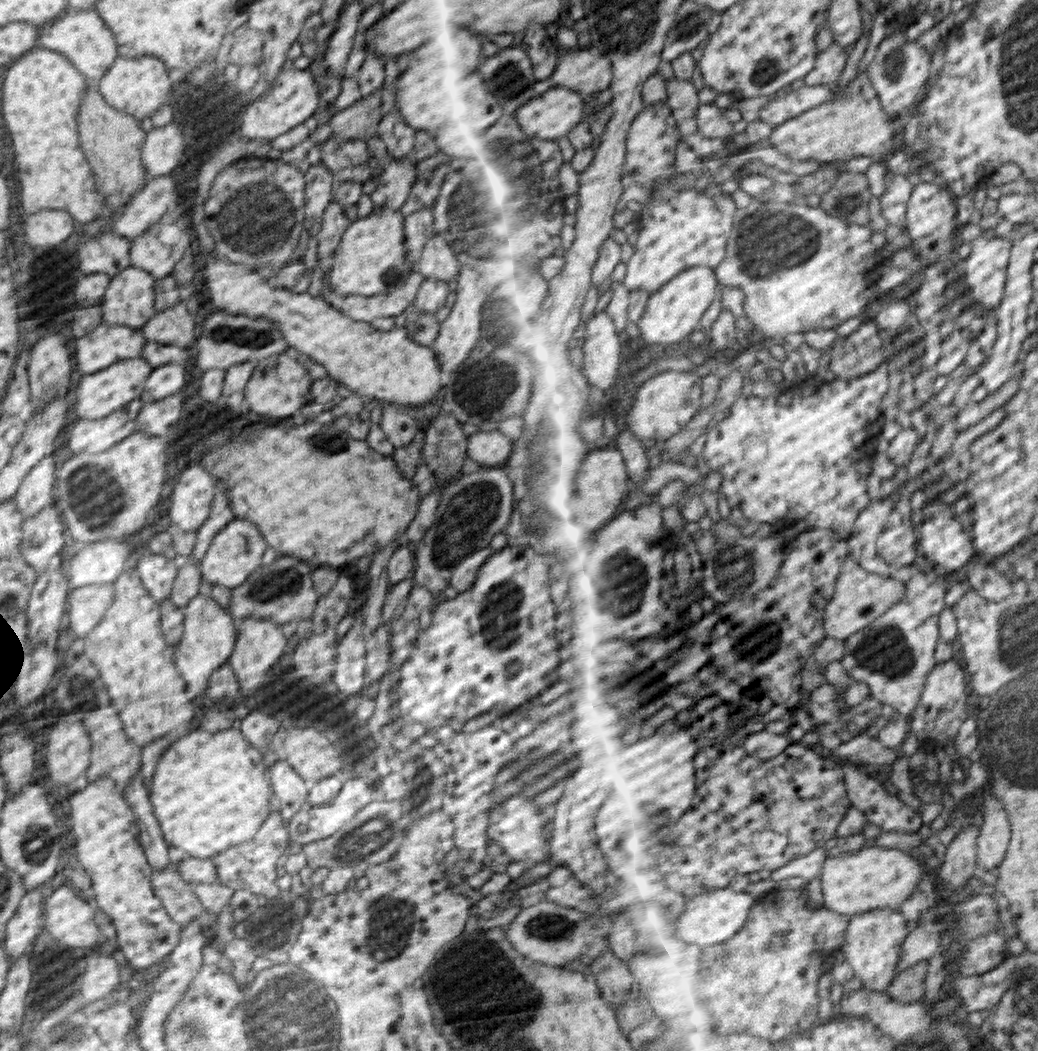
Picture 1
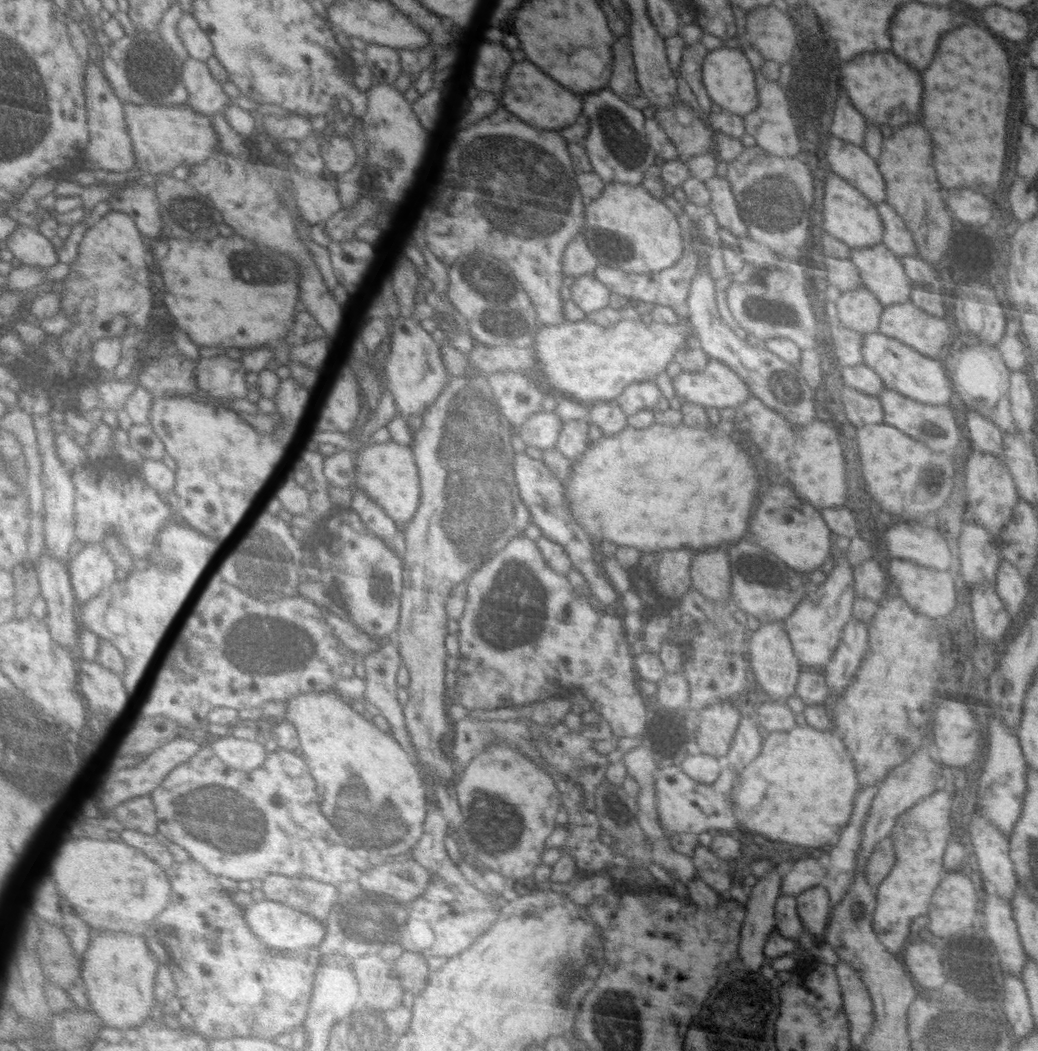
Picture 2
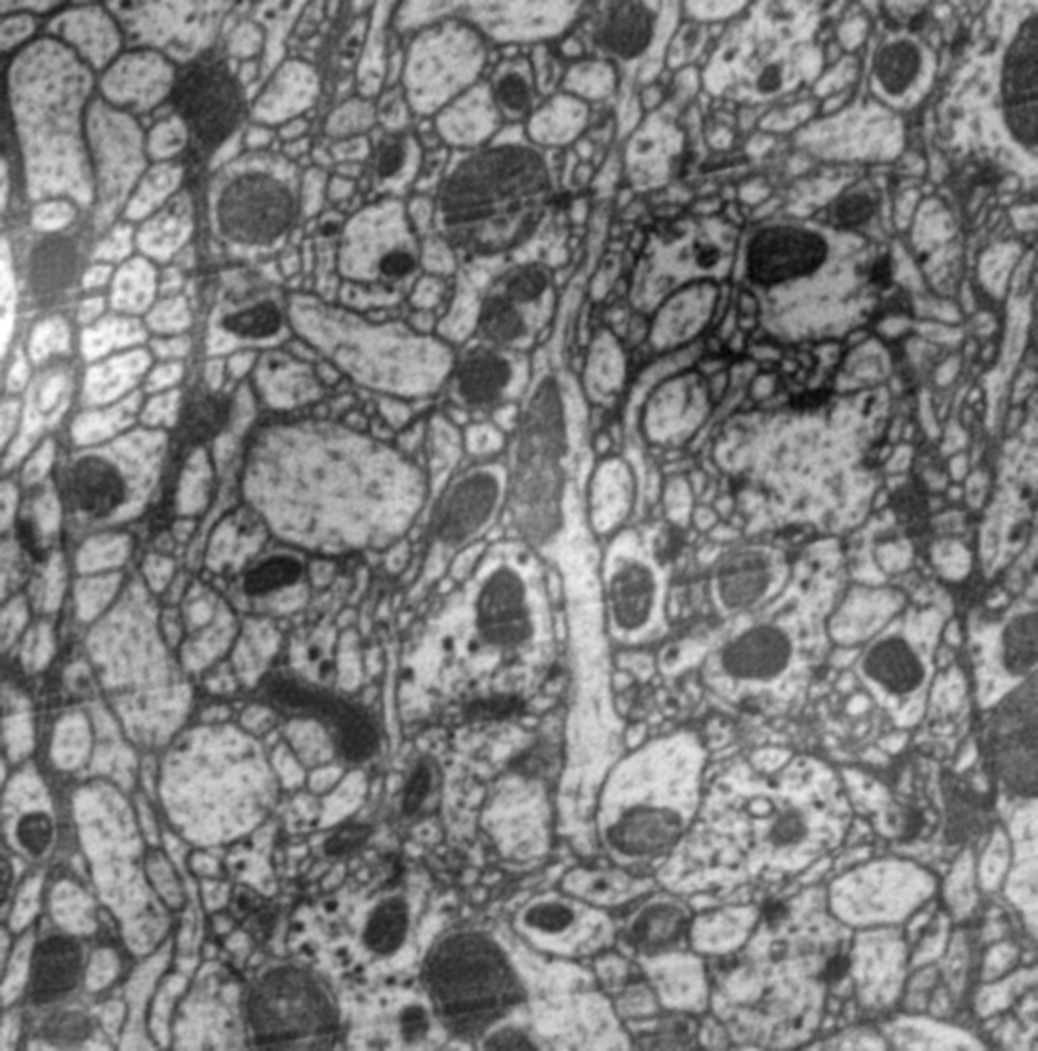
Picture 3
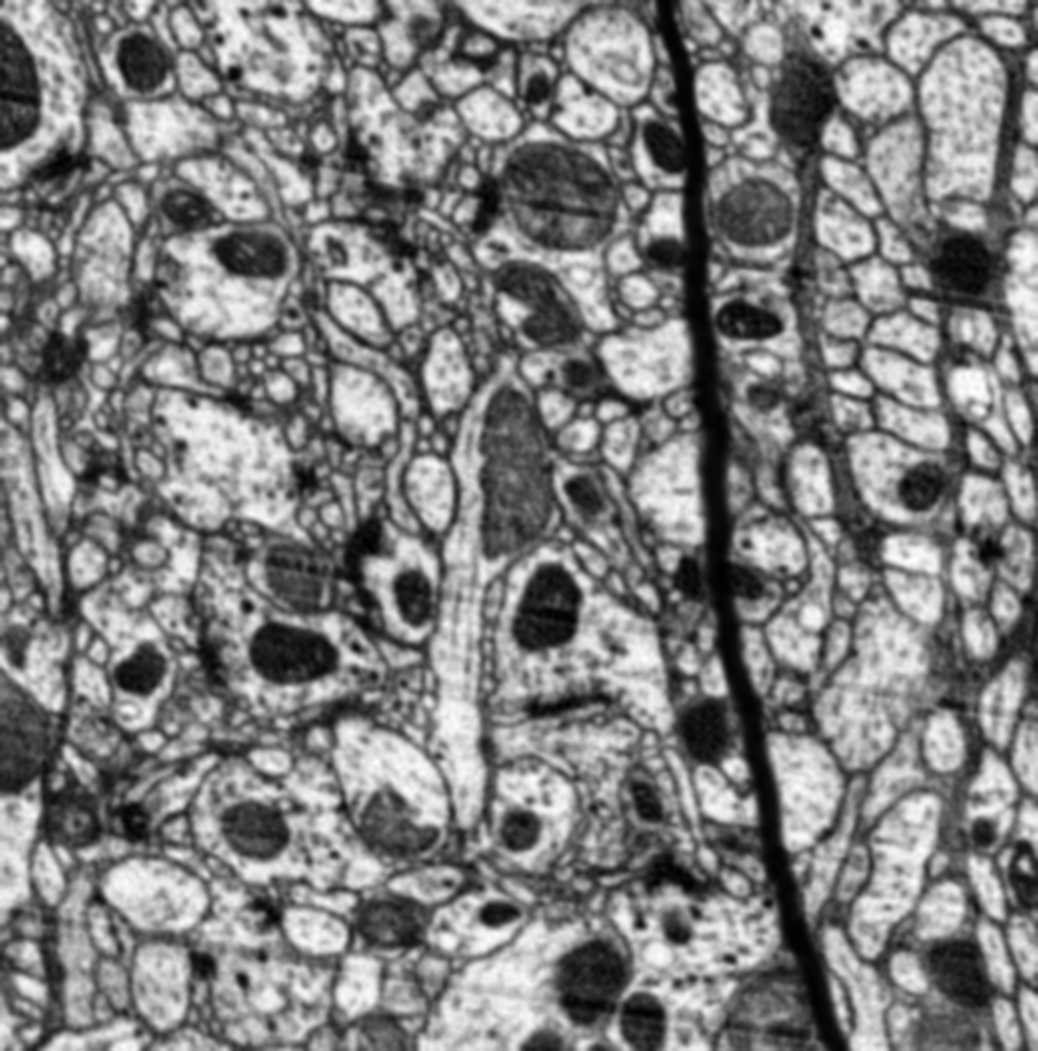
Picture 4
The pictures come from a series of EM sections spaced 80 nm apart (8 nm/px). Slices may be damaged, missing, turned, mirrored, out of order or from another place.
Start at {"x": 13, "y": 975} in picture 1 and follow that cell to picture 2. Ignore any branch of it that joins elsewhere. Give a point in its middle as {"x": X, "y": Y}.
{"x": 999, "y": 927}

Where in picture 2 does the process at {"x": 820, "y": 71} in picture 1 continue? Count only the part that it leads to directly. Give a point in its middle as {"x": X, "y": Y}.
{"x": 205, "y": 96}

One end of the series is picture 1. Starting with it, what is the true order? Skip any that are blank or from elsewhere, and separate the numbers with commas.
1, 3, 4, 2

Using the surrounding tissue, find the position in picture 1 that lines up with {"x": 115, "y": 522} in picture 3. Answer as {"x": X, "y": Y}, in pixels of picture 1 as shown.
{"x": 117, "y": 532}

